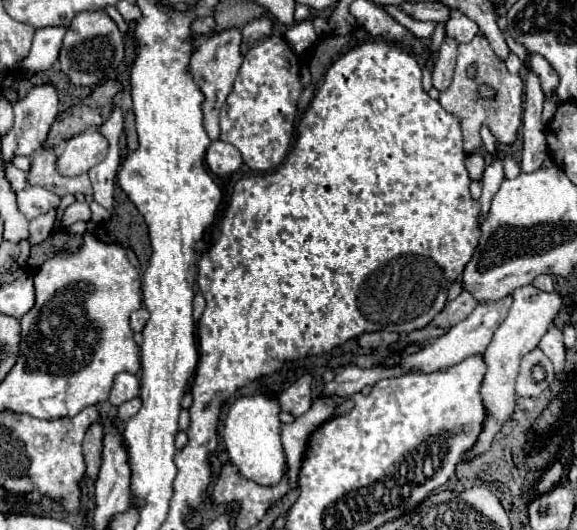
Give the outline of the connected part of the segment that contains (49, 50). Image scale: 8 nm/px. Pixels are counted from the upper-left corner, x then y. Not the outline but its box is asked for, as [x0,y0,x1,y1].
[18,28,66,72]

